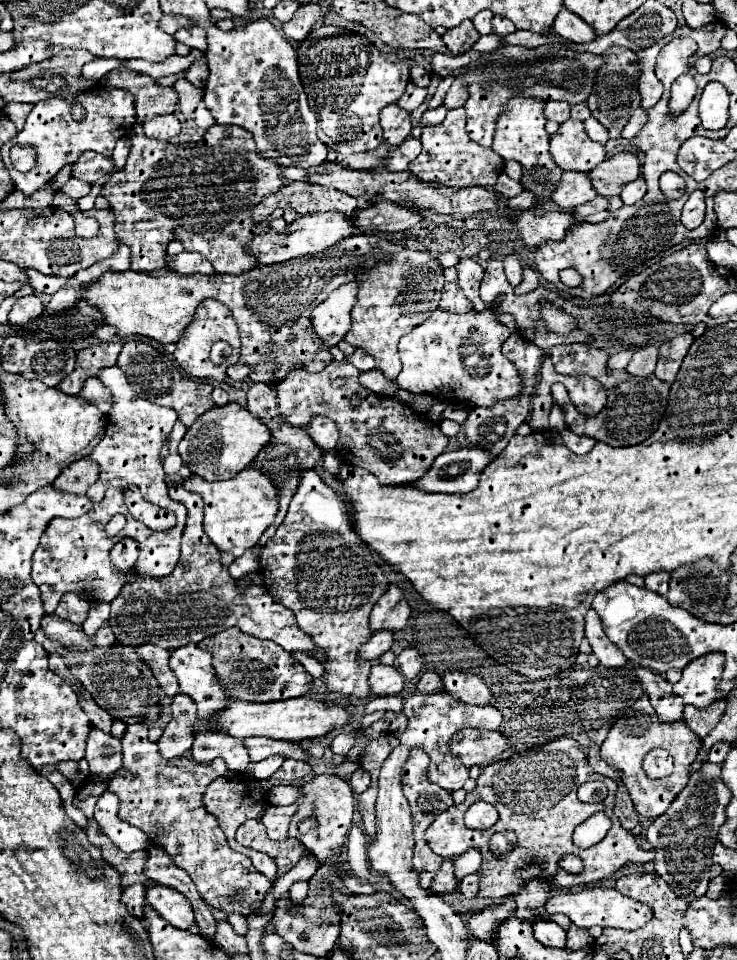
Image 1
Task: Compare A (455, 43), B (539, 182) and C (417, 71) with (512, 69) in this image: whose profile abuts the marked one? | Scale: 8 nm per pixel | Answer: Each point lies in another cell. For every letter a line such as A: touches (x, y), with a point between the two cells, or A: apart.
A: touches (461, 52)
B: touches (503, 110)
C: touches (430, 70)

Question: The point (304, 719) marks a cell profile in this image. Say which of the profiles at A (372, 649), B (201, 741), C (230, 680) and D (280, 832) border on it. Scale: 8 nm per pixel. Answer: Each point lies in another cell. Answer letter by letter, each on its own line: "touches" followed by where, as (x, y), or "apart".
A: apart
B: touches (223, 733)
C: touches (266, 701)
D: apart

